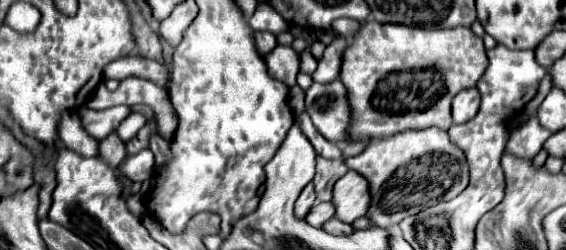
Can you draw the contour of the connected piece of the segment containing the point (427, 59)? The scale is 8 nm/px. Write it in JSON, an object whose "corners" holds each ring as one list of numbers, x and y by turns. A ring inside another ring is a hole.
{"corners":[[368,20,360,26,350,46,344,50,340,80,348,92,350,106,350,126,348,126,348,142,358,140,376,140,386,138,404,130,422,130,422,128,450,128,450,102,454,94,462,88,472,88,480,80,480,74,486,70,488,58,482,44,482,38,474,36,470,28,450,28,450,30,426,30,412,28,402,24,380,24,376,20],[412,70,430,70,444,76,446,92,424,110,396,108,394,98,384,98,378,92,378,84,392,72,412,72]]}

